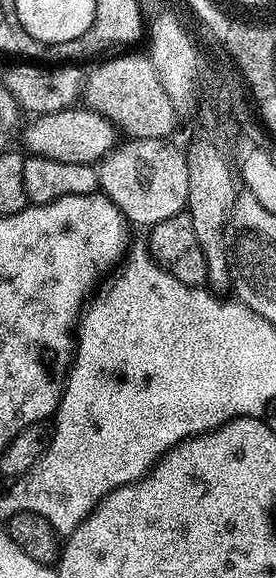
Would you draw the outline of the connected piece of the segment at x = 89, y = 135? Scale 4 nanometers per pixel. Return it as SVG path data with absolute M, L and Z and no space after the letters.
M69 107L62 111L42 113L33 116L29 121L32 122L24 129L23 148L33 157L58 159L58 163L95 166L118 141L117 130L112 124L87 107Z

